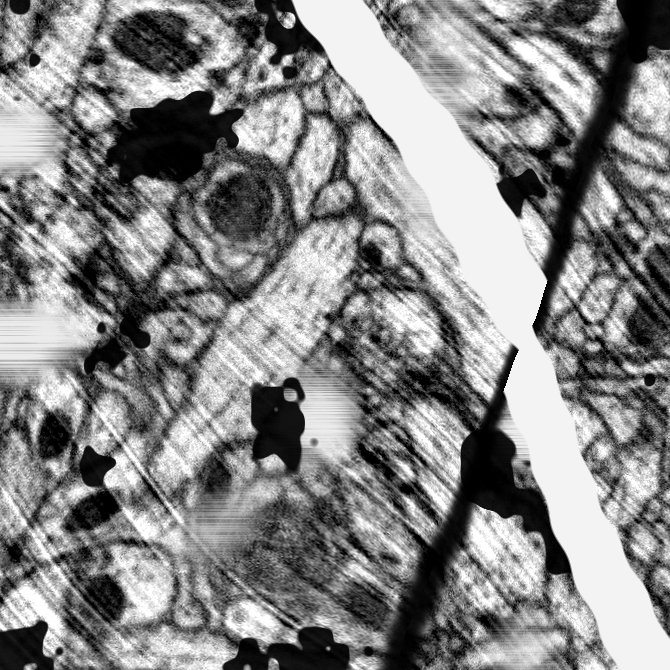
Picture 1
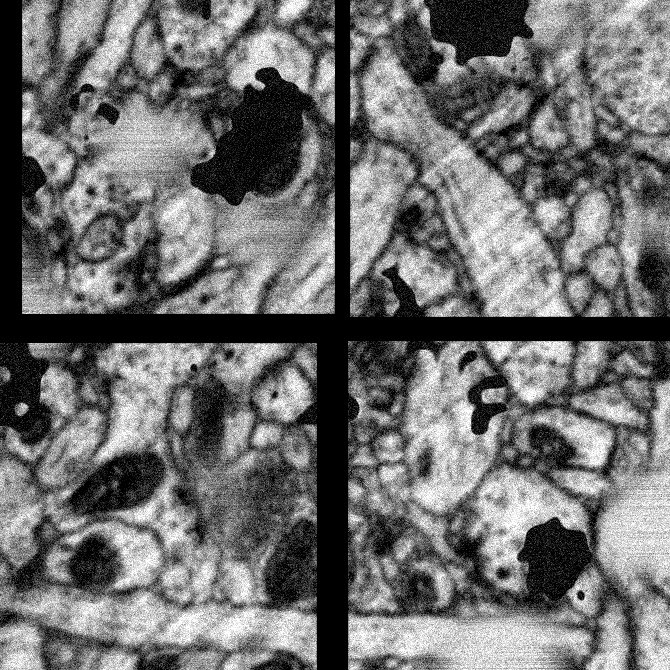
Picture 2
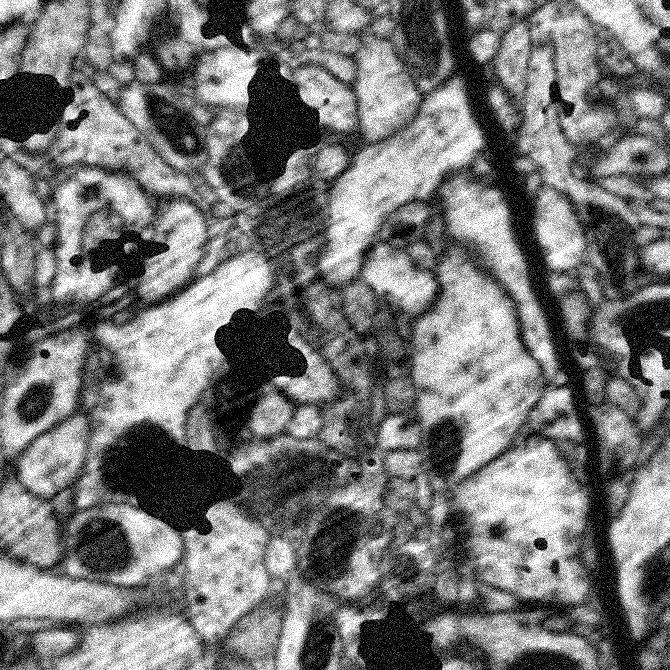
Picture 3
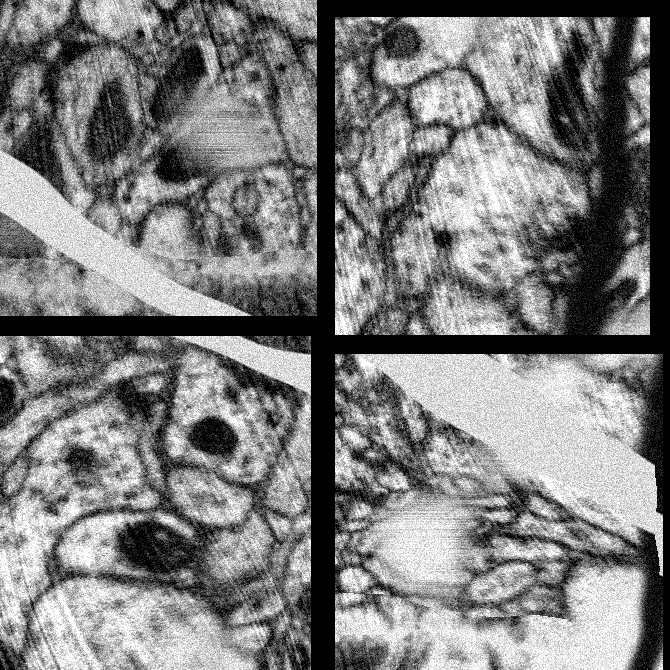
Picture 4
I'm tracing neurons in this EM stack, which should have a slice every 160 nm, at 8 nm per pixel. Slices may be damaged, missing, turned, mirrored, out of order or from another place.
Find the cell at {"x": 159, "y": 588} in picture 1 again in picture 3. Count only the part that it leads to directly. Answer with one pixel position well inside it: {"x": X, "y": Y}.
{"x": 127, "y": 547}

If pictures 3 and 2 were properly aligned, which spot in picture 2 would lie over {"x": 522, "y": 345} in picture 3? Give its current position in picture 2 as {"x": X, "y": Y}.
{"x": 499, "y": 350}

